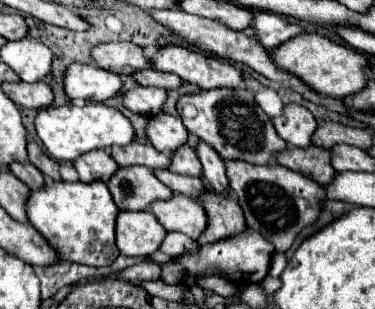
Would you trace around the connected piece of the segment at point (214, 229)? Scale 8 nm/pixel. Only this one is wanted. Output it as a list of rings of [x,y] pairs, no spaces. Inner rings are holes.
[[[207,189],[207,193],[199,197],[199,203],[207,213],[207,229],[199,235],[199,245],[231,237],[245,229],[243,211],[231,193],[213,193]]]

